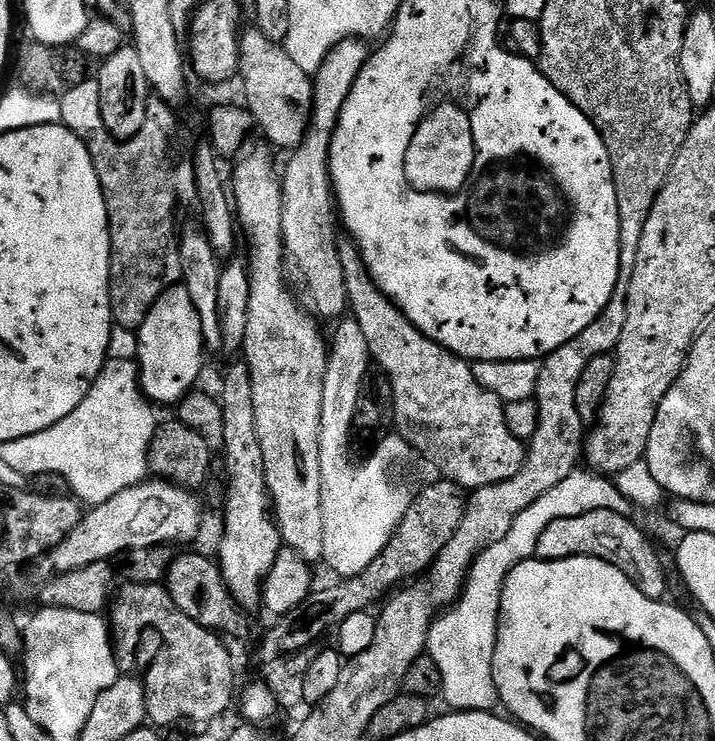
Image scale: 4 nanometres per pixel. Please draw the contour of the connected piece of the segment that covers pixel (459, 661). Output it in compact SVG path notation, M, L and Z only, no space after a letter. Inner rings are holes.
M591 470L574 471L570 478L566 478L566 482L558 482L554 490L538 498L534 506L522 510L522 514L514 518L514 526L510 534L502 538L502 542L494 542L494 546L477 556L468 572L468 579L464 582L460 599L447 610L441 611L433 619L432 628L428 631L426 652L436 663L438 670L442 670L440 690L442 700L449 704L449 709L461 712L492 712L500 704L492 667L506 578L510 570L514 570L514 566L535 557L538 538L542 538L542 530L546 530L550 522L558 522L558 518L578 518L594 510L610 510L614 514L631 517L634 506L609 477Z

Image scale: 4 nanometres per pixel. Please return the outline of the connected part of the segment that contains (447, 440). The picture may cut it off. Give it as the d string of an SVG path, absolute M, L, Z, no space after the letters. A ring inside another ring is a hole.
M351 239L340 240L340 257L342 274L346 274L350 316L358 322L358 326L362 326L368 355L374 358L375 367L377 364L384 371L383 379L394 402L394 428L399 439L406 441L415 455L417 452L426 463L433 464L443 479L454 482L459 488L475 490L514 478L514 474L518 474L518 470L522 470L524 465L526 444L525 441L514 438L514 434L510 434L510 428L506 426L504 401L498 398L498 394L490 394L490 390L480 385L478 378L474 378L469 361L461 360L459 356L448 352L438 342L422 334L422 330L418 330L418 326L414 326L410 318L402 314L400 307L374 282L360 256L360 249Z

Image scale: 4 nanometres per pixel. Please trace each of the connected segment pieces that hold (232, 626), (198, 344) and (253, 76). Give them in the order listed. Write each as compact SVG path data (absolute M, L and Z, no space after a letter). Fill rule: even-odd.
M184 552L181 556L179 553L168 571L166 587L170 598L174 598L174 606L178 606L178 610L182 610L186 618L194 618L194 622L198 622L204 628L225 637L240 636L247 630L246 617L240 616L236 620L237 605L228 593L224 575L221 574L219 563L213 557L211 560L200 552Z
M183 283L167 288L156 299L146 322L138 330L135 359L140 369L140 390L153 405L176 406L189 392L197 387L196 379L204 368L206 351L202 322Z
M249 26L240 33L238 80L239 83L244 83L248 113L252 116L255 127L264 131L265 138L269 140L267 143L273 149L299 148L312 120L313 77L310 73L300 69L284 47L270 42L259 28Z

